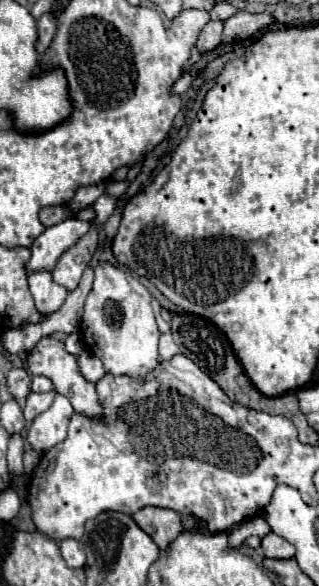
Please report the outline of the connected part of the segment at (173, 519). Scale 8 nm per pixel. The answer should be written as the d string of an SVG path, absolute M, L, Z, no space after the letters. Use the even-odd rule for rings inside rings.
M145 506L133 514L133 520L137 526L151 536L151 540L165 550L167 544L183 530L181 526L181 516L175 510L169 508L155 508L155 506Z

